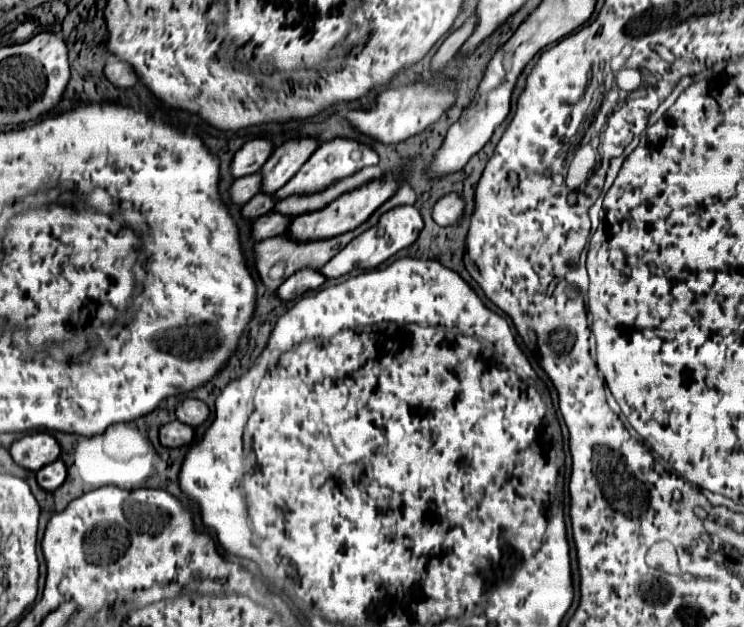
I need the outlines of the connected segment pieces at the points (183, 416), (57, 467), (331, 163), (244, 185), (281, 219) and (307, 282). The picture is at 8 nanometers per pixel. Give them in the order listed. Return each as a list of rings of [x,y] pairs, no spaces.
[[[185,399],[177,407],[177,419],[185,425],[199,427],[201,423],[207,421],[207,417],[209,417],[209,407],[199,399]]]
[[[57,459],[55,463],[51,463],[51,465],[45,465],[43,469],[39,469],[39,473],[37,473],[37,483],[39,483],[39,487],[43,489],[43,491],[55,491],[63,481],[65,481],[65,477],[67,477],[67,469],[65,469],[65,465],[63,465],[63,461],[61,459]]]
[[[335,137],[335,139],[331,139],[331,141],[325,141],[325,143],[309,157],[309,161],[297,171],[297,175],[295,175],[287,185],[283,185],[283,187],[275,193],[275,197],[277,197],[277,199],[285,199],[285,197],[295,195],[295,193],[299,193],[299,195],[303,195],[303,193],[317,193],[317,191],[323,191],[325,187],[329,187],[333,181],[343,179],[343,177],[347,177],[347,175],[359,171],[361,167],[377,165],[377,163],[379,163],[379,157],[377,157],[377,153],[375,153],[371,147],[367,147],[367,145],[363,145],[363,143],[355,141],[355,139]]]
[[[253,173],[249,177],[239,177],[231,187],[231,199],[237,205],[245,205],[251,197],[261,191],[261,173]]]
[[[269,211],[265,215],[261,215],[255,223],[253,223],[253,237],[257,241],[263,241],[267,237],[275,237],[275,235],[281,235],[287,231],[287,225],[291,223],[293,217],[287,217],[283,213],[275,213],[275,211]]]
[[[303,269],[299,273],[293,273],[277,291],[277,295],[285,301],[291,301],[311,289],[319,289],[327,279],[323,277],[321,271],[313,271],[313,269]]]

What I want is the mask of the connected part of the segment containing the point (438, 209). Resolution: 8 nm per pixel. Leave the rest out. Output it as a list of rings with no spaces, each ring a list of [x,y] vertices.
[[[447,193],[445,197],[441,197],[435,207],[433,207],[433,219],[437,225],[441,227],[449,227],[449,225],[457,225],[463,217],[465,211],[465,201],[461,195],[457,193]]]

